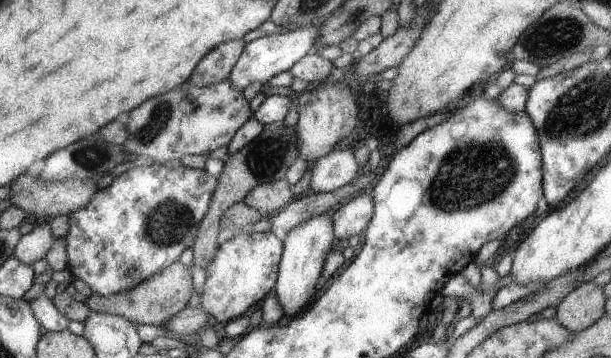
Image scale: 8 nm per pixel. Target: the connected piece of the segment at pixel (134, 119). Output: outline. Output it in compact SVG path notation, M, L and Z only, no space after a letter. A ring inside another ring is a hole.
M188 80L178 89L149 98L148 102L144 102L144 106L138 106L136 110L132 110L127 123L131 137L122 146L130 159L135 159L137 156L148 156L160 165L168 160L181 160L186 154L190 154L190 156L200 154L200 156L208 158L212 150L228 146L238 128L252 117L254 117L254 112L251 110L250 101L242 91L234 88L234 84L230 80L201 87L193 85Z

